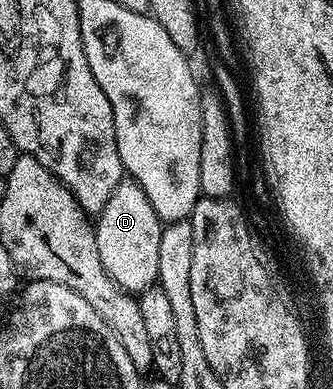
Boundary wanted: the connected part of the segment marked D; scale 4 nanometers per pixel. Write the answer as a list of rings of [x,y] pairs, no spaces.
[[[130,179],[120,181],[98,214],[93,228],[97,255],[101,255],[105,271],[124,293],[138,295],[158,282],[157,251],[161,248],[163,226],[164,222],[153,211],[153,203],[149,203],[149,195],[145,195],[140,185]]]

